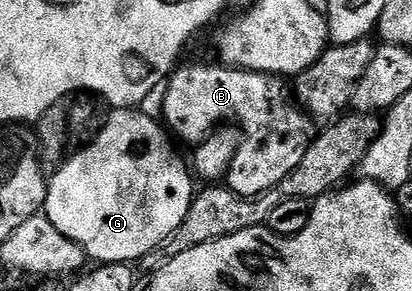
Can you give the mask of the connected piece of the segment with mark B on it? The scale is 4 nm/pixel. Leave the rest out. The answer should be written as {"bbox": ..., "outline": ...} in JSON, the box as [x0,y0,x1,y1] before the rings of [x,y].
{"bbox":[161,63,312,198],"outline":[[[221,63],[213,64],[183,64],[175,68],[164,85],[166,94],[162,97],[161,120],[179,142],[194,141],[193,143],[205,141],[207,136],[223,123],[233,123],[242,138],[236,151],[236,159],[232,159],[232,167],[226,172],[224,181],[236,195],[256,198],[261,193],[272,191],[272,187],[284,183],[284,179],[288,179],[288,175],[292,175],[292,171],[300,167],[300,159],[304,159],[304,151],[308,151],[312,140],[311,134],[306,134],[308,119],[303,110],[288,96],[288,85],[283,78],[268,73],[253,73],[247,69],[232,69]]]}

